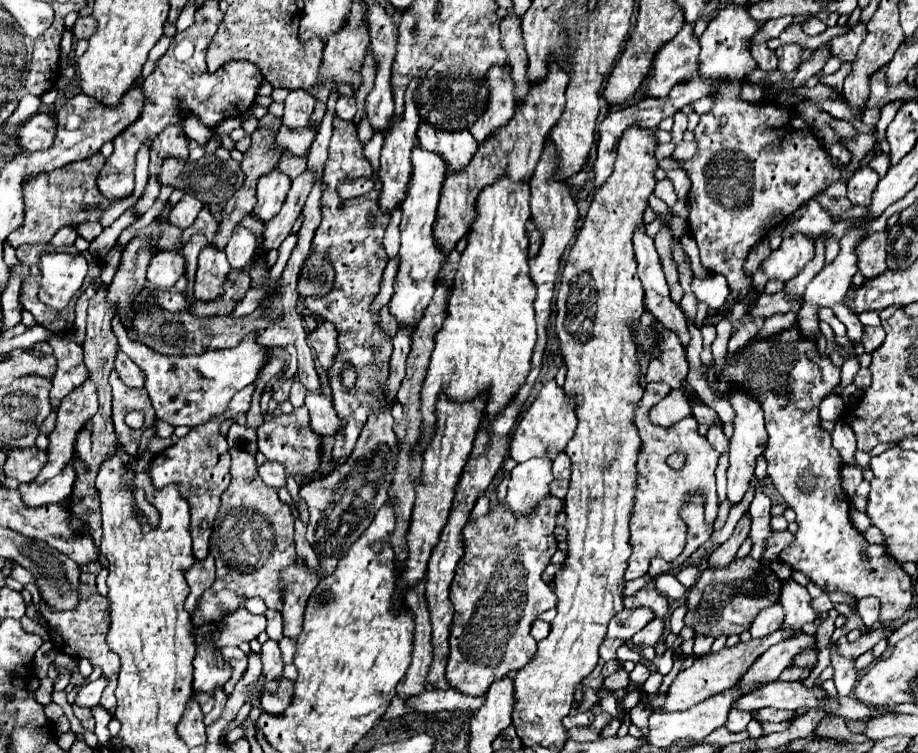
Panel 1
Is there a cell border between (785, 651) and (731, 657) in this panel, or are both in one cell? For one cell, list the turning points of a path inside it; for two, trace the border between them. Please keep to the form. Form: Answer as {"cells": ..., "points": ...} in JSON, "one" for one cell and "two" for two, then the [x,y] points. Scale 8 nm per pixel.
{"cells":"two","points":[[736,686],[736,682],[761,655],[764,655],[768,648],[790,638]]}

